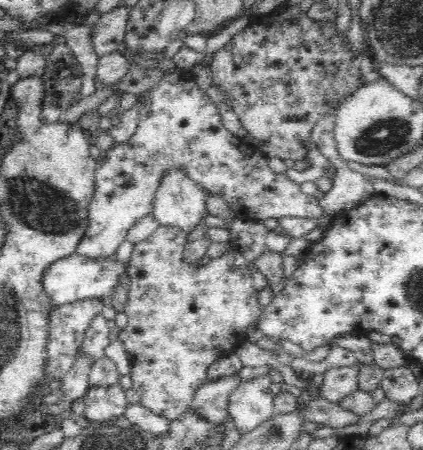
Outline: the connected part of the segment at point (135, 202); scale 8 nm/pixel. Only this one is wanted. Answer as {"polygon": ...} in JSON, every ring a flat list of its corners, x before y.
{"polygon":[[177,67,174,68,174,72,164,70,160,72,160,80,156,82,155,85,152,85,152,88,146,89,144,92,137,96,138,103,138,121,136,126,136,132,132,133,132,136,128,138,122,144,114,143,112,148,104,154,104,157,100,161,99,166,95,170,95,191,92,195,91,201,89,202,89,228,88,231,84,234,84,238,80,241,78,252,86,256,95,257,100,255,108,255,116,251,118,246,125,240,128,230,142,219,144,216,151,215,153,204,155,201,155,196,164,176,170,174,172,171,179,172,182,176,187,176,188,179,199,186,204,192,207,193,207,196,213,196,217,199,223,199,227,204,228,209,234,213,235,218,241,219,242,221,256,221,257,223,264,223,270,218,280,221,288,218,324,218,325,214,318,209,316,206,317,198,312,196,306,196,299,191,299,184,289,179,285,173,277,173,272,169,268,168,268,163,266,163,266,157,262,155,260,150,256,150,253,154,244,154,240,144,242,144,242,139,238,136,234,136,222,122,222,114,220,114,220,106,208,96,207,92,202,90,198,84,195,82,195,76,191,73,191,70,181,71]]}

